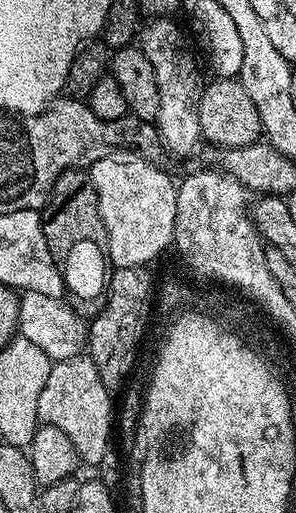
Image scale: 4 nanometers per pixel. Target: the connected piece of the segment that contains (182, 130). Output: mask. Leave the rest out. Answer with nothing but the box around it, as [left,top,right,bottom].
[138,18,202,156]

